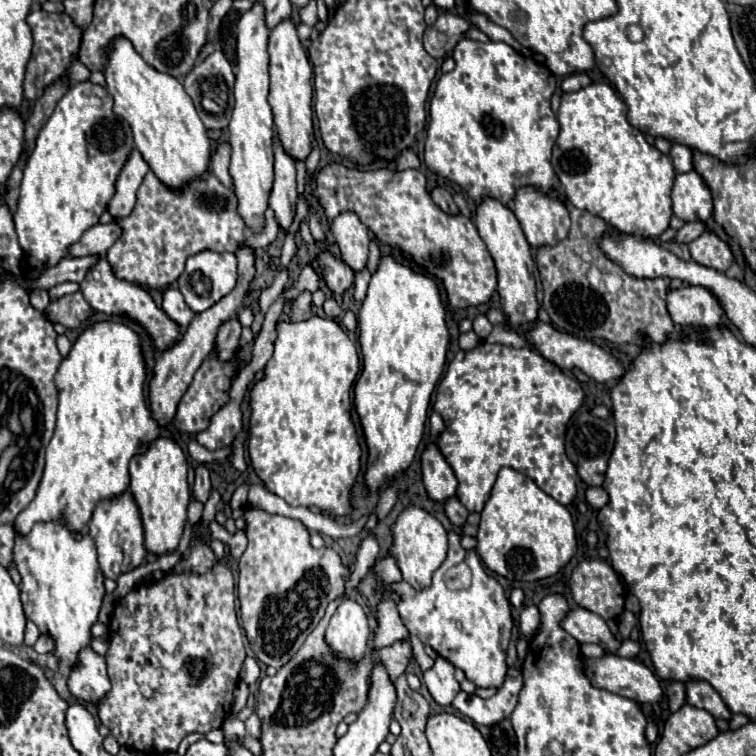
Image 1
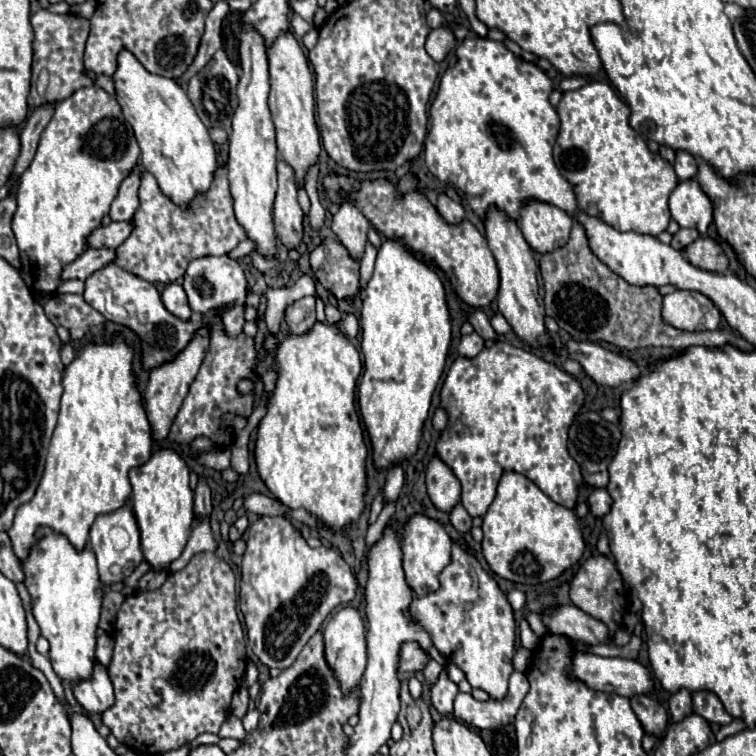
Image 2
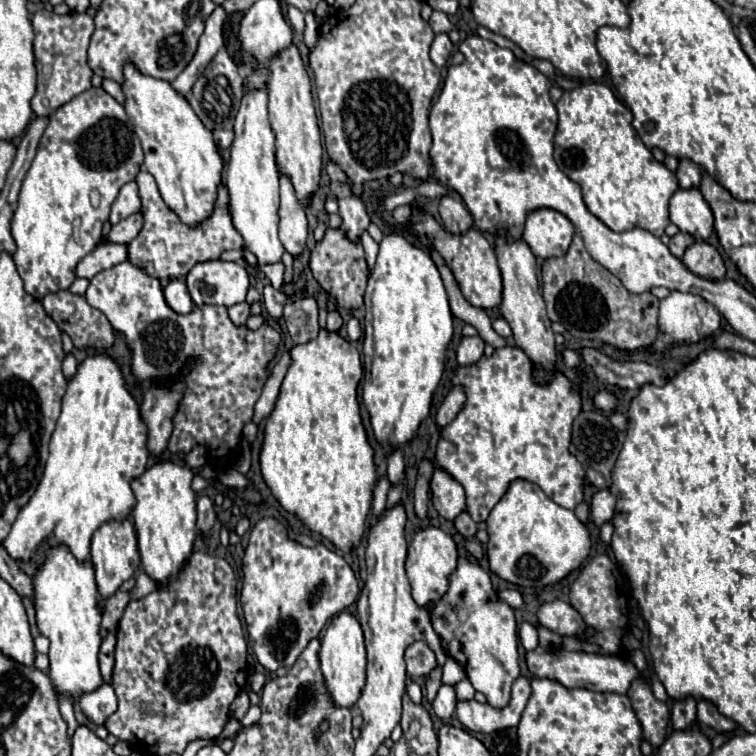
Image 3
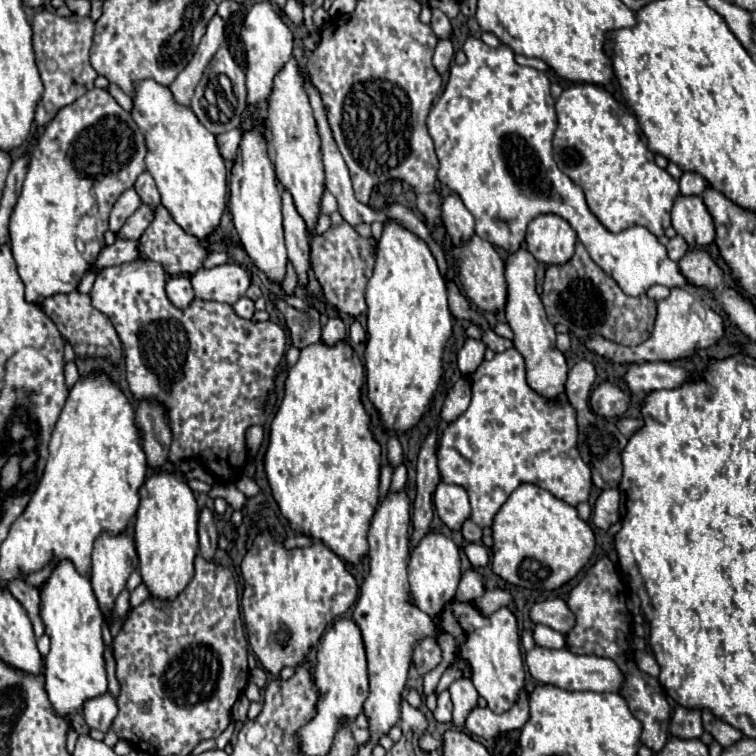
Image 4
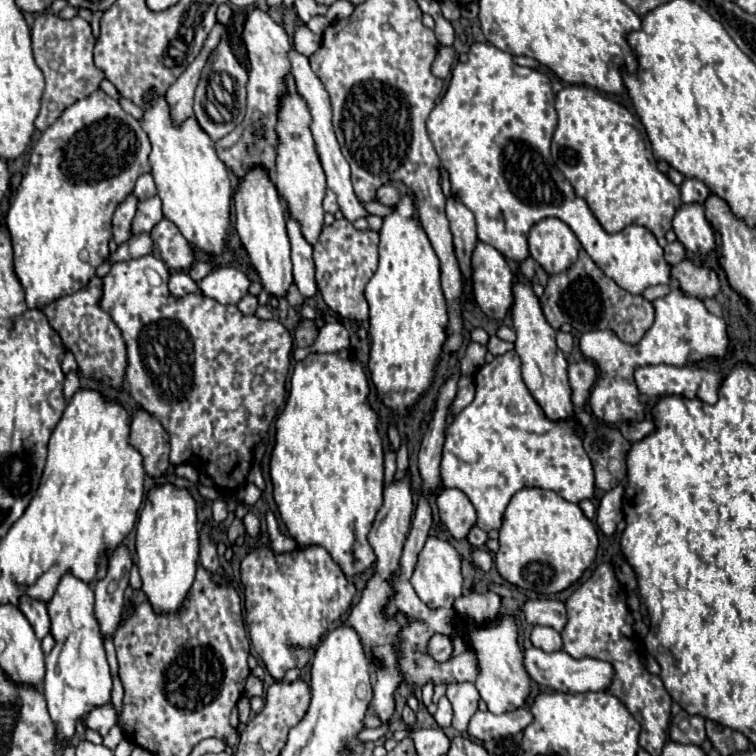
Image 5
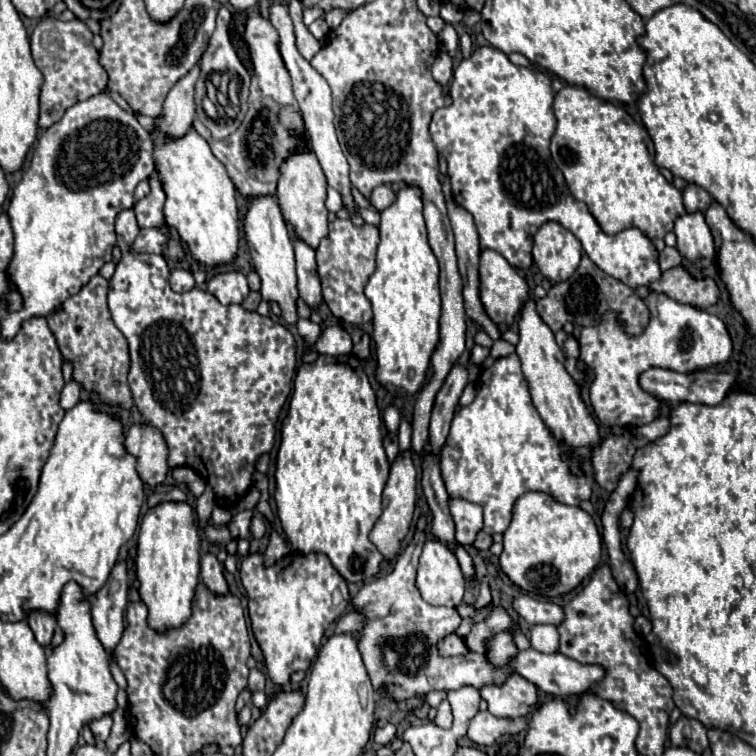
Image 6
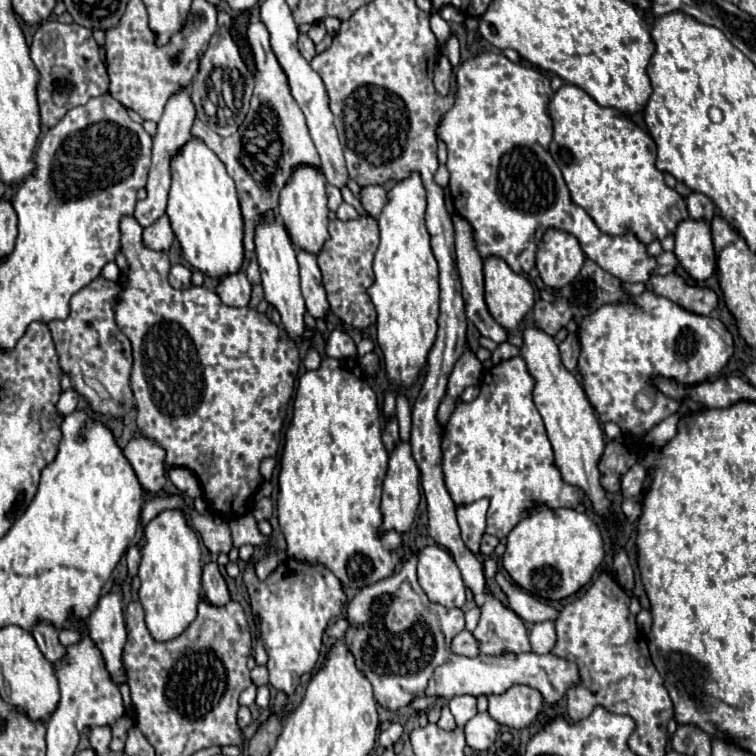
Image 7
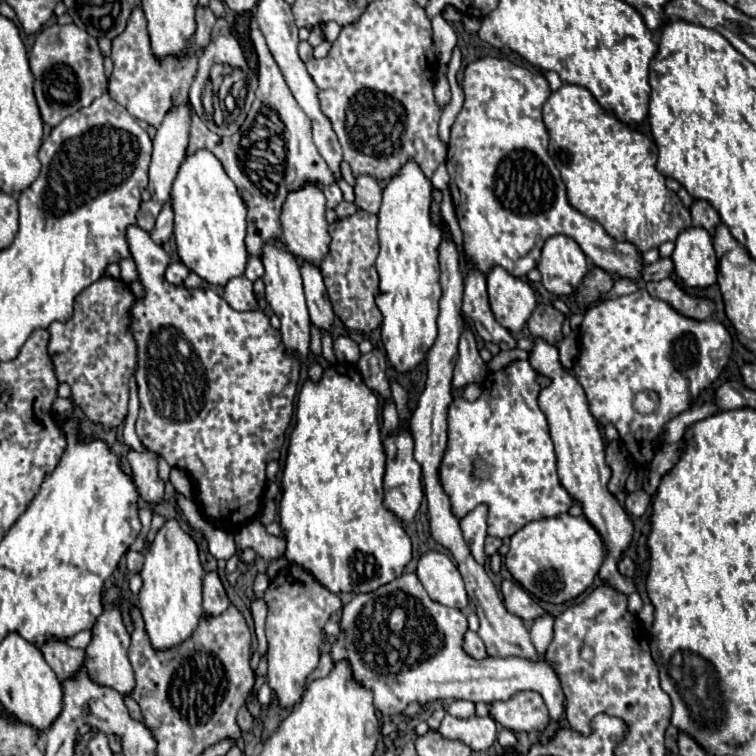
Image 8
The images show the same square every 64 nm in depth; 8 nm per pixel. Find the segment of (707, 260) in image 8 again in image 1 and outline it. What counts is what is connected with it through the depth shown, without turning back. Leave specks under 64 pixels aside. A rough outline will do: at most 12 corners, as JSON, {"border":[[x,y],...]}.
{"border":[[692,170],[676,174],[672,210],[684,222],[712,216],[712,196]]}

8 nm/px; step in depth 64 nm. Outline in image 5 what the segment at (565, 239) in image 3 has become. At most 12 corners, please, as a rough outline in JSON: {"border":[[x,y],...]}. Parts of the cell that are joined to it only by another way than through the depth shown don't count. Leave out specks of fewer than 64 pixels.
{"border":[[558,218],[530,230],[530,256],[548,272],[566,272],[580,252]]}

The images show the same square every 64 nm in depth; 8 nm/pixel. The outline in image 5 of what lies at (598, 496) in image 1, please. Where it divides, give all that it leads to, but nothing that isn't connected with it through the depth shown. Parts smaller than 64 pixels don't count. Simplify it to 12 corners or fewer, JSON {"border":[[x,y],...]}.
{"border":[[624,484],[600,500],[598,526],[606,536],[616,534],[622,514]]}

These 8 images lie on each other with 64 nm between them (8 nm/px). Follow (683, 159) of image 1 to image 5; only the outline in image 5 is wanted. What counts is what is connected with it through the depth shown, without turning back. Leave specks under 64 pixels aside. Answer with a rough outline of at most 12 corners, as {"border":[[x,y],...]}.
{"border":[[700,180],[680,186],[684,204],[704,204],[710,190]]}

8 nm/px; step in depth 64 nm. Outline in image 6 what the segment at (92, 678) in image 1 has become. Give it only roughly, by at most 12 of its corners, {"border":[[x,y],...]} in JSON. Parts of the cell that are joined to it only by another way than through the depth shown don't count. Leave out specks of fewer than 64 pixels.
{"border":[[112,716],[90,724],[98,746],[110,736]]}

